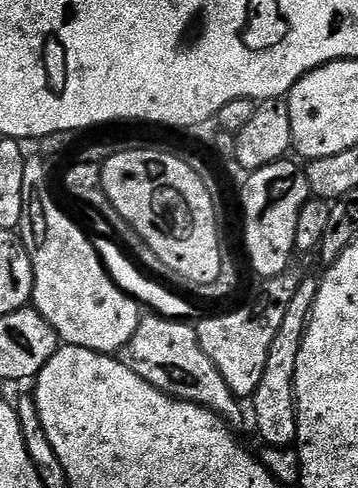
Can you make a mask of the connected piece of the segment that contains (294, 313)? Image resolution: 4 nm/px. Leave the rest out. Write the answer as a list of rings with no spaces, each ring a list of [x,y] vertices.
[[[300,278],[297,293],[293,293],[293,301],[289,301],[289,310],[281,320],[281,329],[277,329],[277,337],[273,337],[273,345],[269,345],[265,374],[261,376],[261,382],[249,400],[249,406],[255,410],[255,431],[264,439],[262,442],[269,447],[291,449],[296,446],[299,437],[299,421],[295,410],[297,353],[301,353],[301,341],[307,332],[313,301],[317,301],[318,288],[318,278]]]

